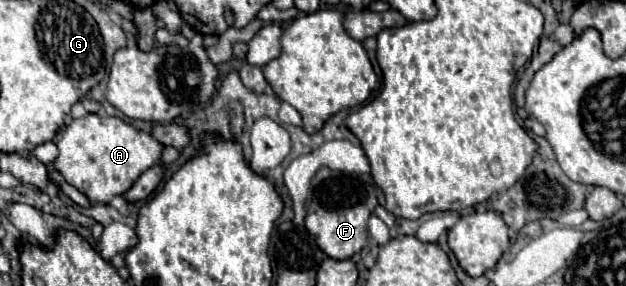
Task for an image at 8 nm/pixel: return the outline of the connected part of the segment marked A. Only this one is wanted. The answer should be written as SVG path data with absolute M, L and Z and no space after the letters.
M86 114L84 118L72 120L56 146L60 156L54 160L54 168L68 184L88 196L90 202L100 204L108 204L114 196L130 190L138 176L160 160L164 150L164 146L160 146L160 142L156 142L150 134L136 130L120 118L100 118L98 114Z

